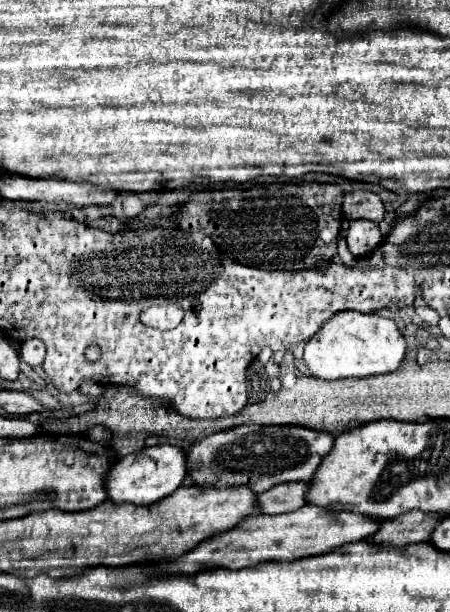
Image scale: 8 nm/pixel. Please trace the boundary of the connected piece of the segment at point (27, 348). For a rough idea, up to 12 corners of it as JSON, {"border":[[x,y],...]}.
{"border":[[27,339],[21,357],[31,367],[45,359],[41,339]]}

